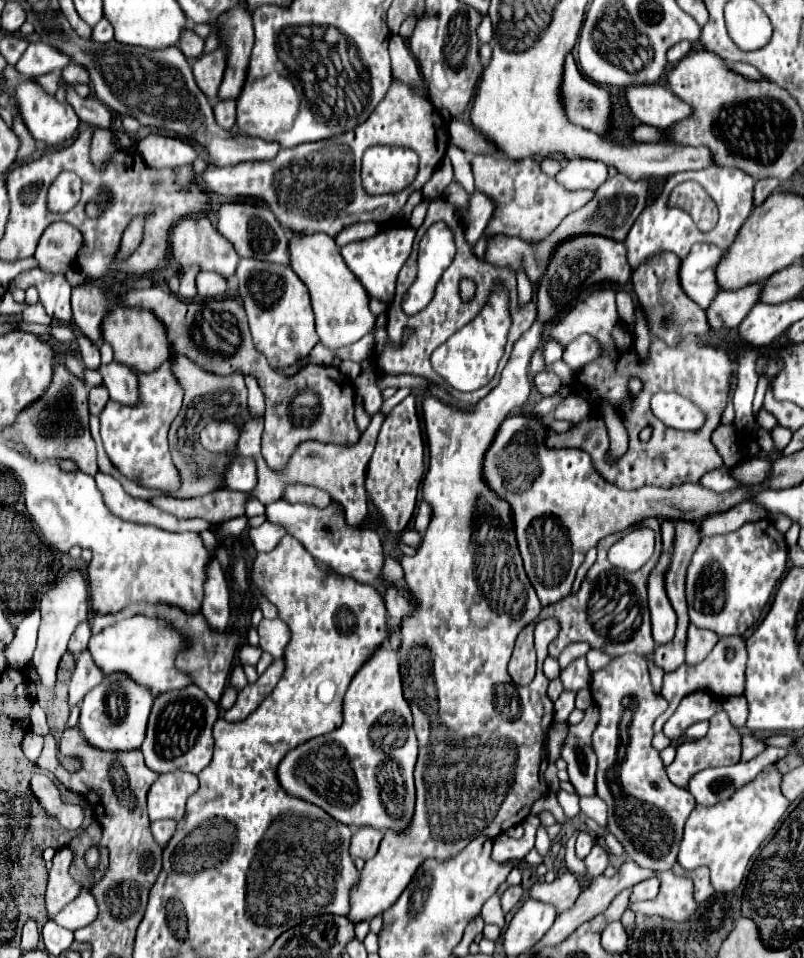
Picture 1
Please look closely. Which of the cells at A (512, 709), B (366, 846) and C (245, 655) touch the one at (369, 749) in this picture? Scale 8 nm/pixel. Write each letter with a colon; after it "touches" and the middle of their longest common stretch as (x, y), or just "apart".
A: touches (417, 748)
B: touches (369, 827)
C: apart

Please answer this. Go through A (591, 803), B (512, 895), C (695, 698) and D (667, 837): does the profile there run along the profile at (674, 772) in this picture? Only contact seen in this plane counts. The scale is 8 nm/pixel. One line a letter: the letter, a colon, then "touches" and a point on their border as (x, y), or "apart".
A: apart
B: apart
C: touches (714, 715)
D: touches (671, 780)

